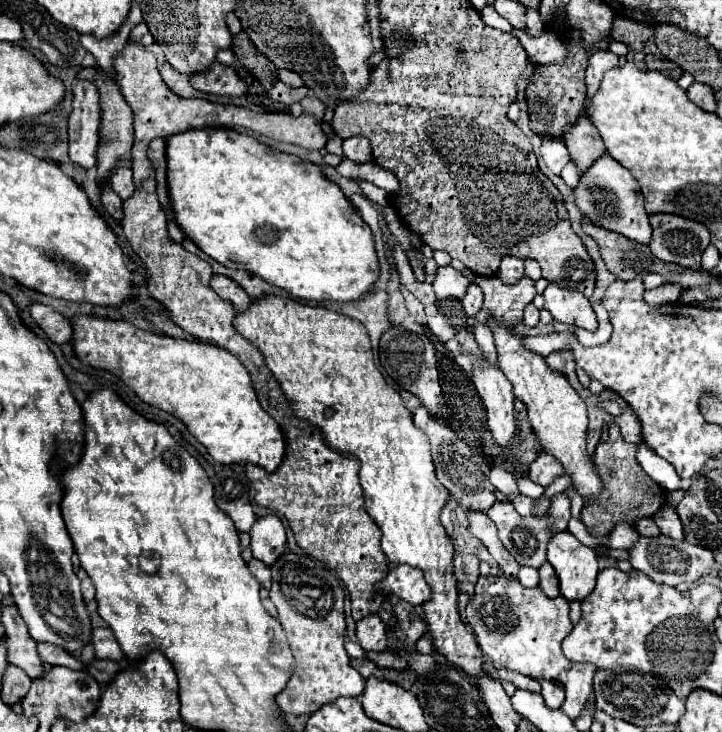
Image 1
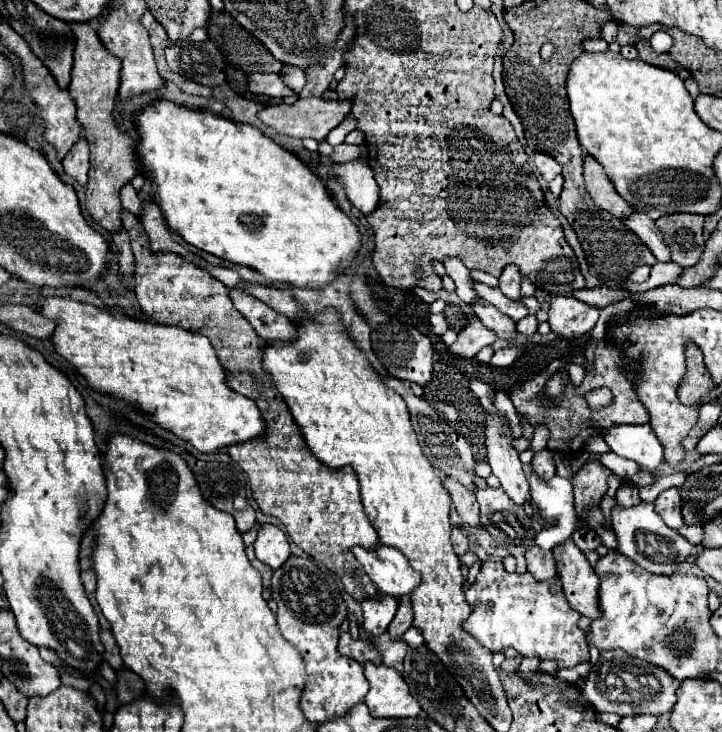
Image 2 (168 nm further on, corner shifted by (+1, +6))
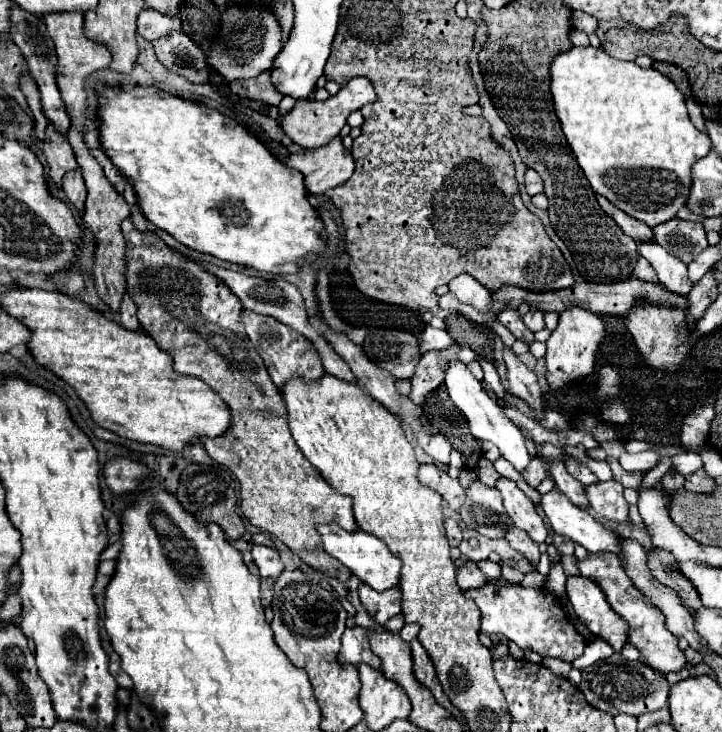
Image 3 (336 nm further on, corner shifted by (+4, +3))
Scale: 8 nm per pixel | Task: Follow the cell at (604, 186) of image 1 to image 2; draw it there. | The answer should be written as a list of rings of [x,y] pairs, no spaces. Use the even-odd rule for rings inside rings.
[[[634,208],[632,214],[626,216],[622,222],[654,252],[658,262],[670,262],[670,252],[666,252],[666,246],[662,242],[662,232],[654,224],[654,220],[650,220],[644,212]]]

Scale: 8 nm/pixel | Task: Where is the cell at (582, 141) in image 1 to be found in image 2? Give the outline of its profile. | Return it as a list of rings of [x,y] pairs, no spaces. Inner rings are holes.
[[[590,154],[584,158],[584,184],[594,204],[598,204],[602,210],[612,212],[618,218],[626,218],[626,214],[632,212],[630,204],[616,192],[604,166]]]

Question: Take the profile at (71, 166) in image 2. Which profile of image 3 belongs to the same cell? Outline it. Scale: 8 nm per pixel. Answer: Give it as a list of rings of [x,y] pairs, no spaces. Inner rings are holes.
[[[79,169],[67,173],[63,177],[63,191],[69,197],[69,201],[77,207],[79,213],[83,213],[83,205],[85,205],[85,197],[87,197],[87,189],[83,183],[83,177],[79,175]]]

